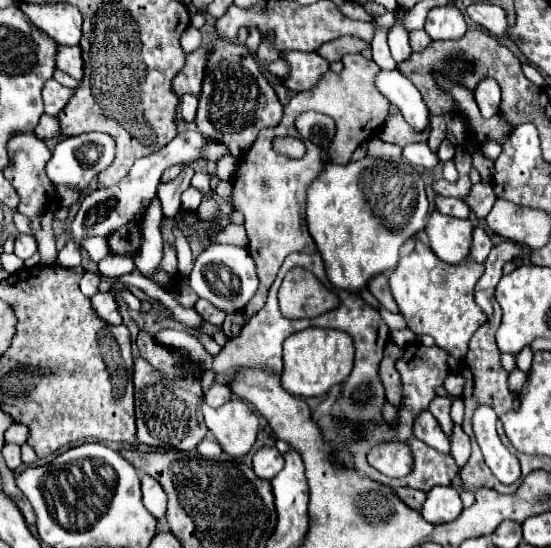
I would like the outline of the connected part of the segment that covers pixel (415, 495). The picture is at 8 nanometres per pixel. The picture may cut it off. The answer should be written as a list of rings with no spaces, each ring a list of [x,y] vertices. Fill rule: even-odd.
[[[397,488],[397,492],[399,492],[399,498],[407,504],[407,506],[411,506],[411,508],[415,508],[415,510],[421,510],[421,506],[423,506],[423,502],[425,502],[425,492],[421,492],[421,490],[413,490],[413,488]]]

